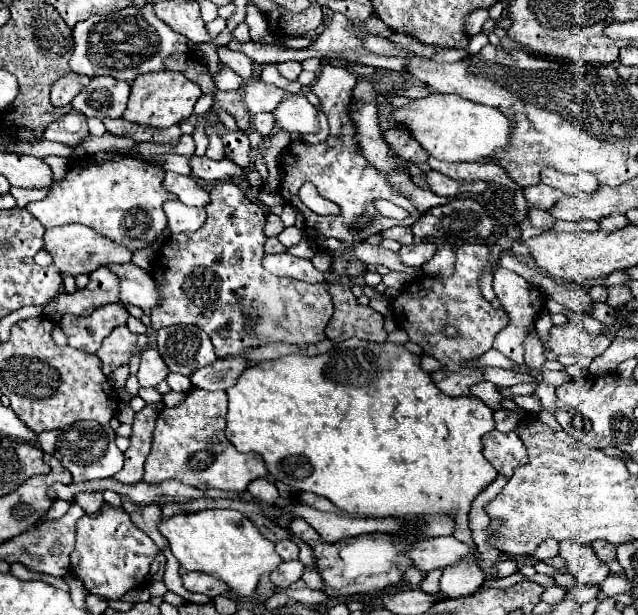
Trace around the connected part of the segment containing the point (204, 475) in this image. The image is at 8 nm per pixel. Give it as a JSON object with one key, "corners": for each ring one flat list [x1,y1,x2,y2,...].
{"corners":[[194,389,188,399,176,407,164,407,158,413,152,451,146,459,144,481,160,483,166,479,178,479,198,489,222,489,222,491,246,491,246,485,254,479,268,477,266,465,256,453,238,453,226,439,226,407,228,399,224,391]]}

